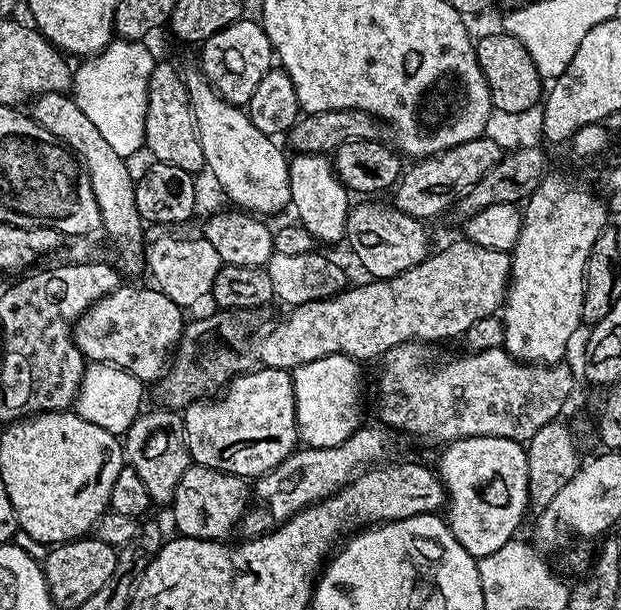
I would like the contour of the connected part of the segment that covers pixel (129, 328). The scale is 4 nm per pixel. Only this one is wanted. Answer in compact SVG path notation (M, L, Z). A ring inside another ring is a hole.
M118 287L106 297L100 297L83 316L77 318L71 329L73 342L76 343L77 350L81 352L86 362L105 361L108 365L116 365L117 368L126 369L131 375L135 375L142 383L153 380L156 382L166 372L171 354L176 350L177 342L181 339L183 309L182 306L171 303L167 295L156 291L150 293L148 297L137 289Z

